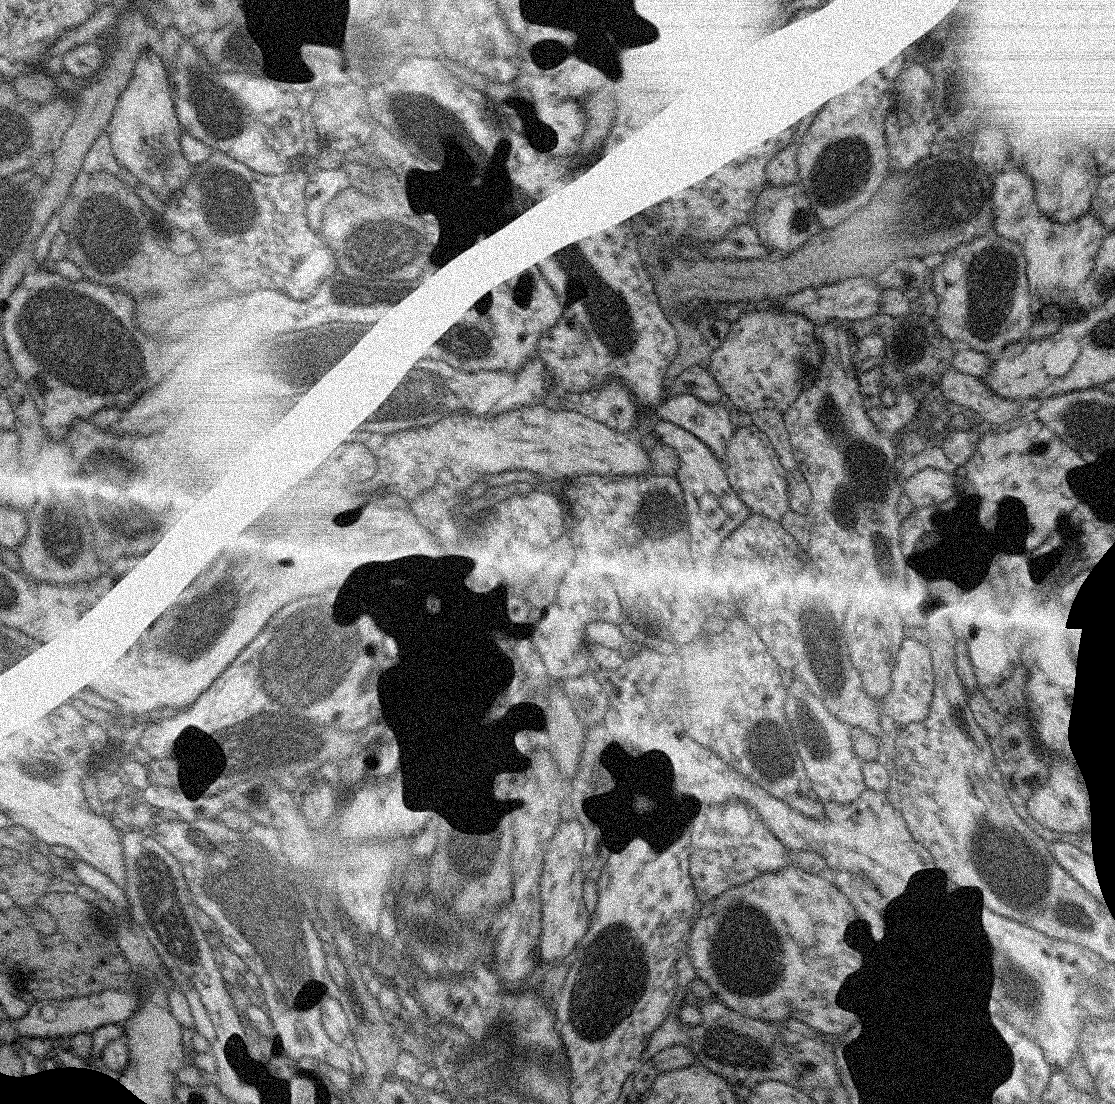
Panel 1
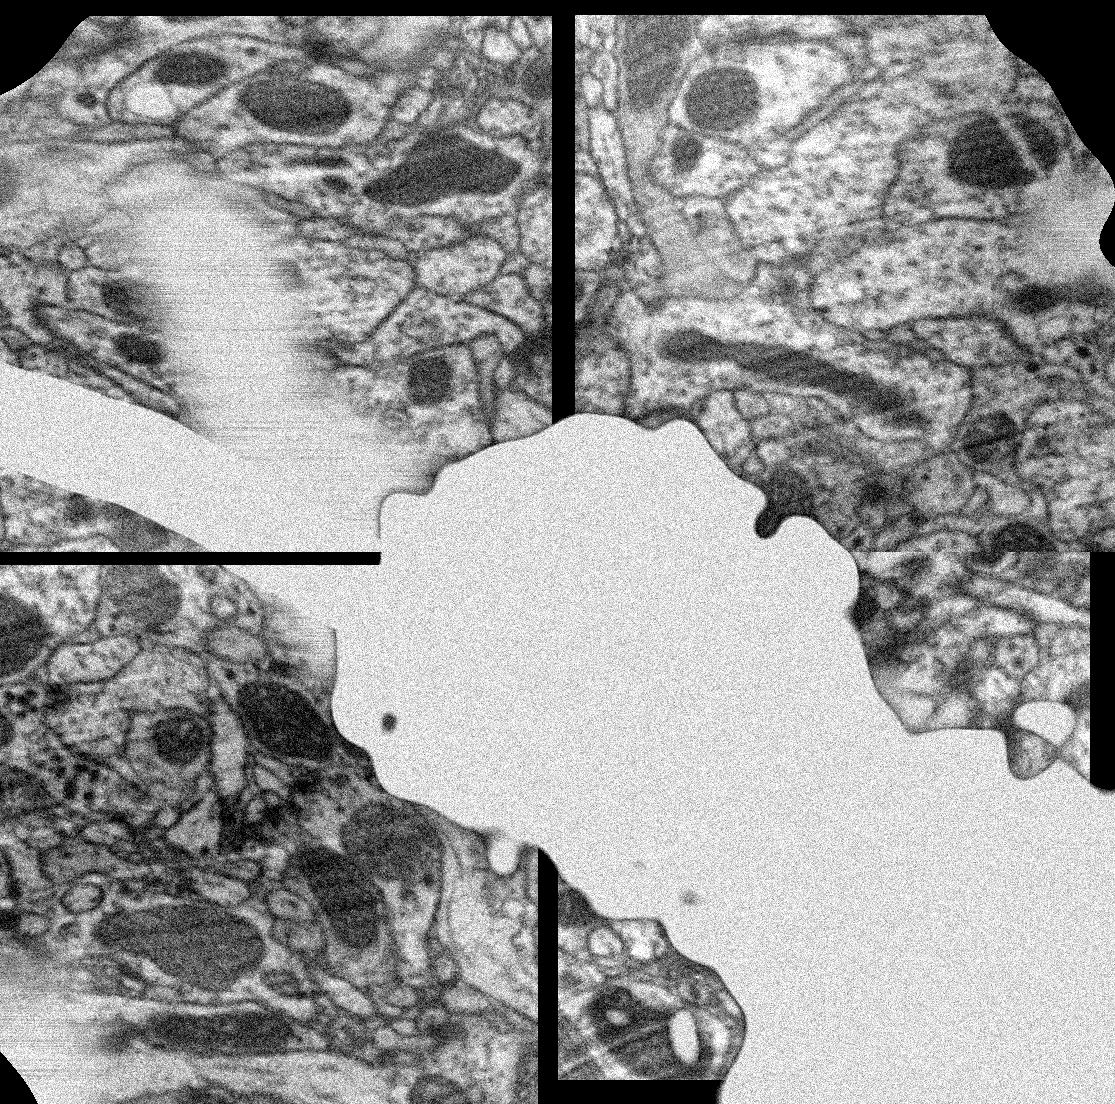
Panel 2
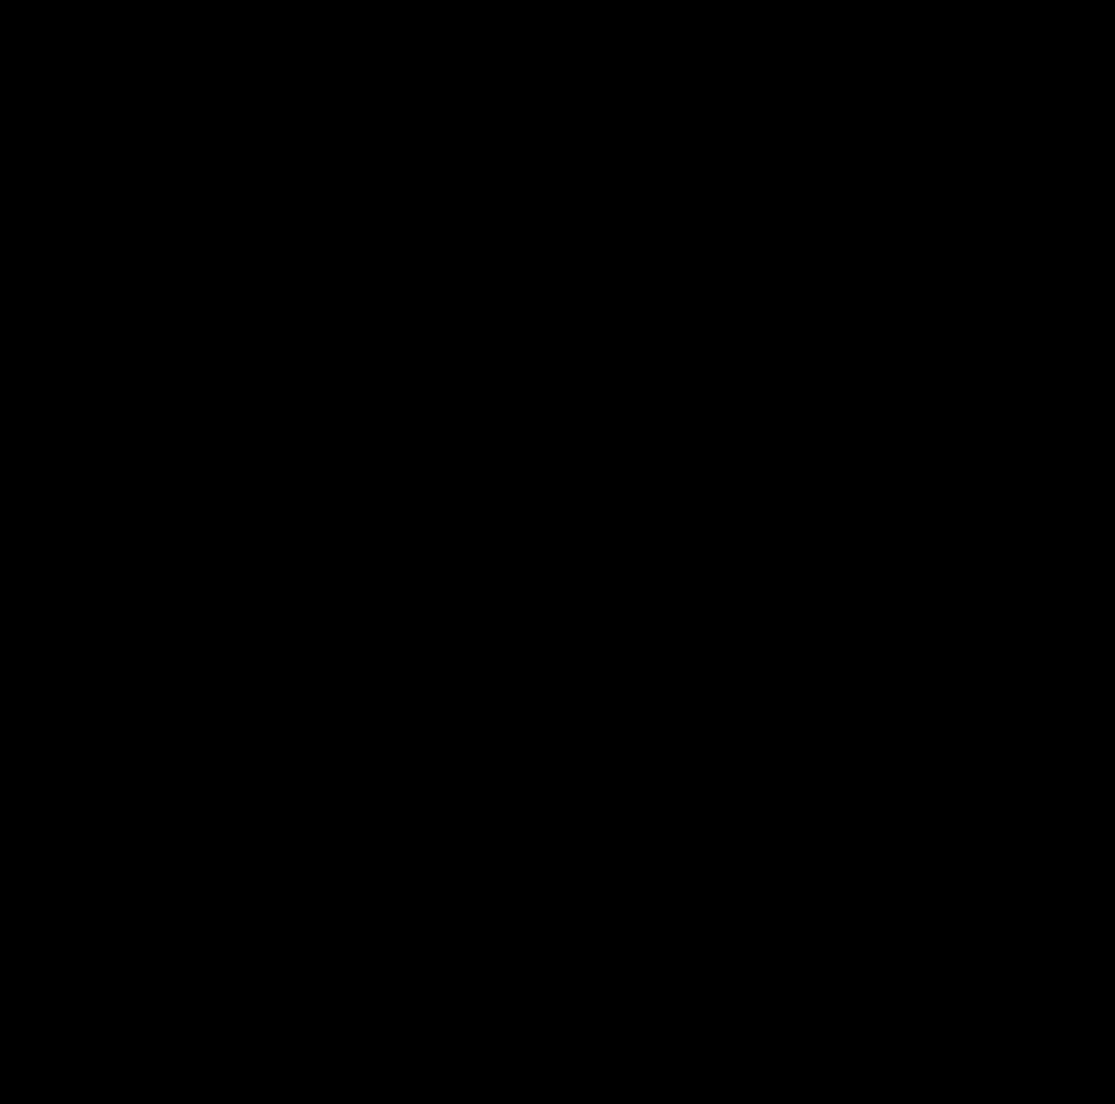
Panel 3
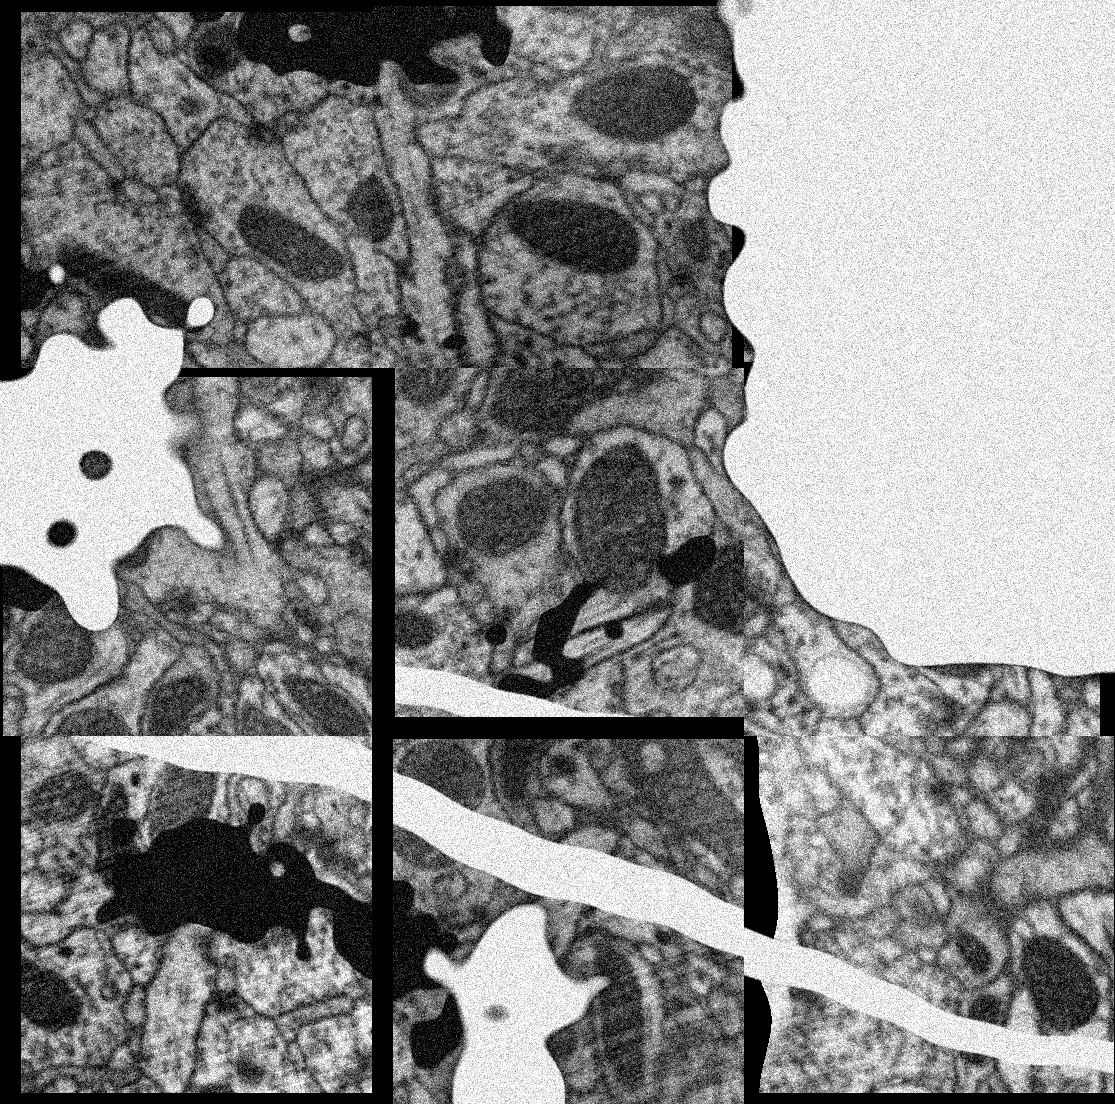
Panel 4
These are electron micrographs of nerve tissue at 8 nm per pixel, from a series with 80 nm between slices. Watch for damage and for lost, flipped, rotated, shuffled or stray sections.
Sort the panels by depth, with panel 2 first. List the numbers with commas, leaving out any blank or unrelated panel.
2, 1, 4

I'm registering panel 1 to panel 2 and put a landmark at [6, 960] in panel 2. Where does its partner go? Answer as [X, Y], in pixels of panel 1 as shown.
[298, 1099]

